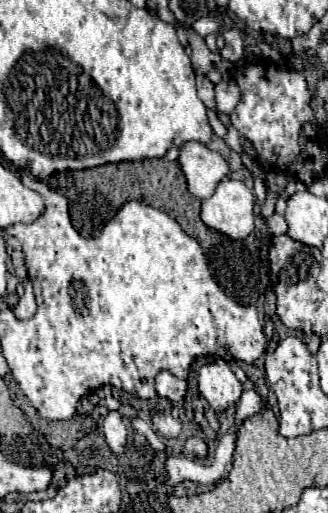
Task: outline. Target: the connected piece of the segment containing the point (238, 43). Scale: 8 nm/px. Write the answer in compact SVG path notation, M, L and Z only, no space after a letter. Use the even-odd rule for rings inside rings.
M226 28L226 30L220 30L226 46L222 48L220 56L222 60L228 60L228 62L238 62L244 54L244 40L242 40L242 34L238 30L232 30L232 28Z

